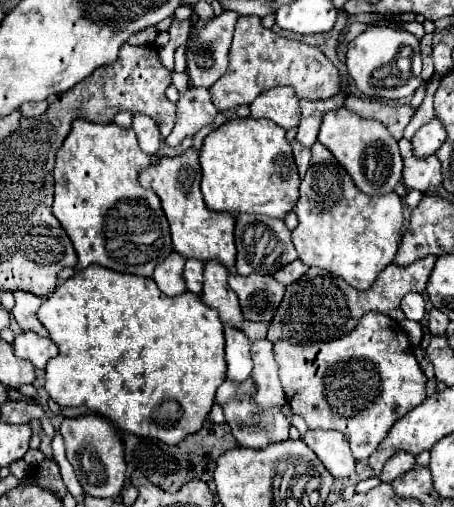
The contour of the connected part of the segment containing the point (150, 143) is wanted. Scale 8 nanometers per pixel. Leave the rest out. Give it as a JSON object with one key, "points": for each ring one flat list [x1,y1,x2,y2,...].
{"points":[[135,114,133,116,133,130,139,138,139,146,141,150,147,154,147,156,153,156,159,152,161,144,163,144,163,138,159,136,159,128,157,124,145,116,145,114]]}

